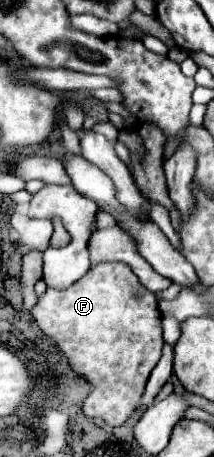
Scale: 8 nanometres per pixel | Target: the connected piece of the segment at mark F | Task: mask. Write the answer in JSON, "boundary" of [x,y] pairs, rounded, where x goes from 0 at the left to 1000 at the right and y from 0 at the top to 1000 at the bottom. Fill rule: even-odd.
{"boundary":[[[467,573],[308,635],[224,626],[150,674],[150,691],[187,722],[262,748],[327,801],[439,840],[430,862],[383,884],[383,902],[421,915],[477,915],[505,932],[570,932],[645,893],[692,823],[757,775],[757,687],[729,648],[654,621],[645,604],[579,573]]]}

